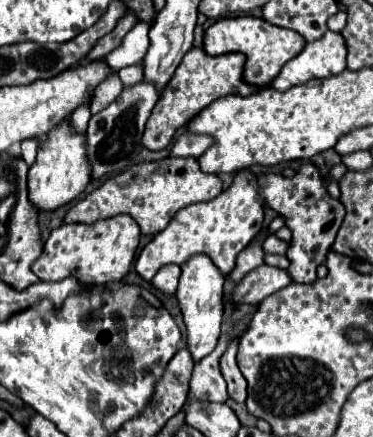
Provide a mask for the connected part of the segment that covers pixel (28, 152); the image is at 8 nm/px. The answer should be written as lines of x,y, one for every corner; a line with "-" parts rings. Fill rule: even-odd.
25,139
21,143
21,157
27,161
27,165
31,165
35,161
37,149
39,149
39,141
37,139

